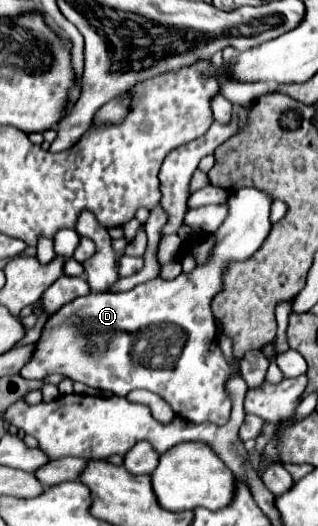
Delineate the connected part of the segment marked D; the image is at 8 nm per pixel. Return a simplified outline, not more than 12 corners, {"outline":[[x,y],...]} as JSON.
{"outline":[[229,197],[191,273],[49,315],[25,379],[59,373],[225,425],[231,373],[211,301],[271,231]]}

